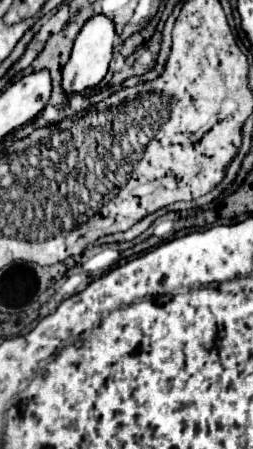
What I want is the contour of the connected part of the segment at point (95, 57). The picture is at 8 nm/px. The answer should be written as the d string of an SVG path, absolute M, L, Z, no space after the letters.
M94 16L90 18L84 28L80 30L78 38L74 40L74 48L72 48L72 56L70 60L64 64L62 68L62 92L66 96L78 94L86 88L96 86L108 70L108 64L112 60L112 48L116 44L116 32L114 32L114 24L106 18L106 16Z

